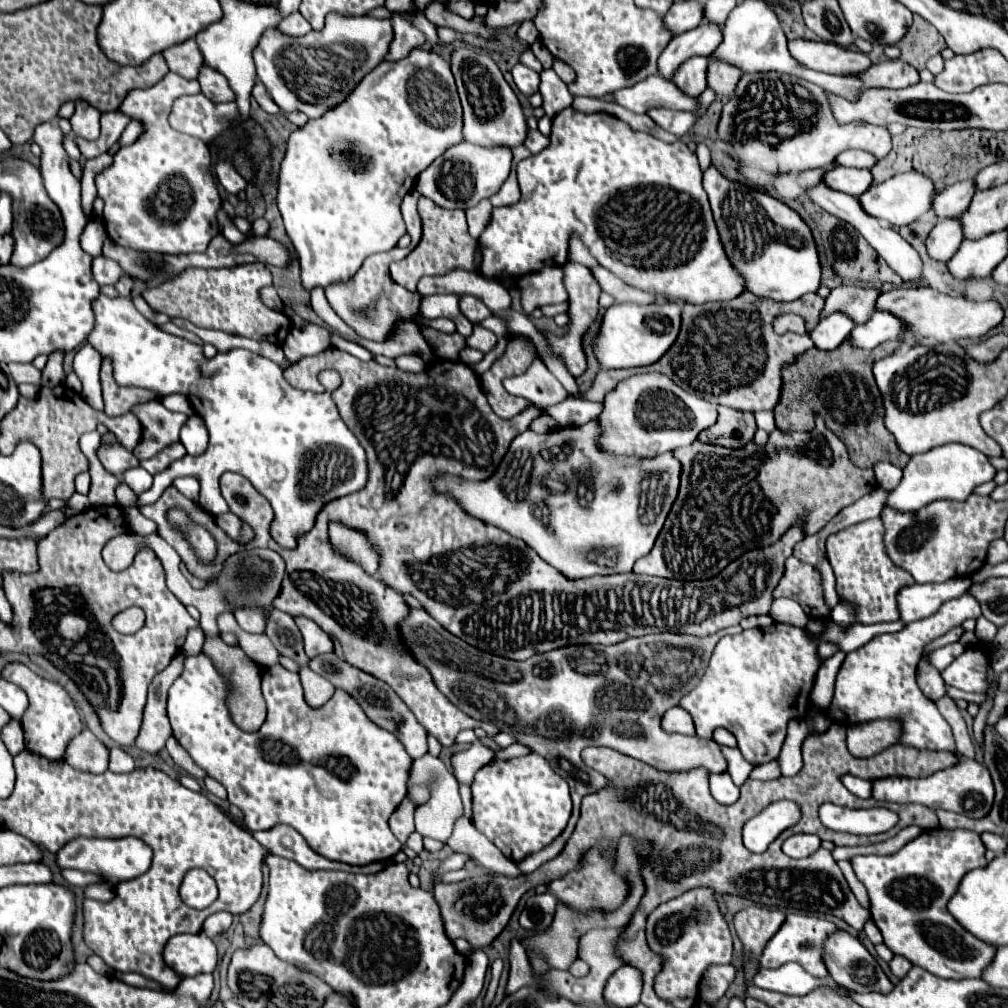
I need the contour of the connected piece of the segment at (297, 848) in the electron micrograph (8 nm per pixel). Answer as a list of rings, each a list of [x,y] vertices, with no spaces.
[[[279,825],[279,827],[267,829],[267,831],[257,831],[257,833],[253,833],[253,837],[269,853],[291,859],[305,869],[337,869],[337,871],[351,871],[351,873],[377,873],[383,869],[383,863],[369,863],[369,865],[355,867],[355,865],[347,865],[347,863],[329,861],[329,859],[317,855],[307,845],[307,841],[293,827],[287,827],[287,825]]]

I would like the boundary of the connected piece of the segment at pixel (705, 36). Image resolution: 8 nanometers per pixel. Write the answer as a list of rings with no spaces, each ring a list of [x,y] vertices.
[[[703,21],[699,27],[683,35],[673,37],[669,45],[663,49],[663,53],[659,55],[659,61],[657,61],[659,75],[669,81],[677,71],[677,67],[681,67],[687,59],[699,57],[699,55],[705,55],[705,57],[711,55],[711,51],[715,51],[721,39],[723,39],[721,27],[715,27],[707,21]]]

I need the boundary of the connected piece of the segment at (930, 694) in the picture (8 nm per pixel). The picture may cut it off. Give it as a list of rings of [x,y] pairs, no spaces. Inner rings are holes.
[[[921,661],[917,669],[917,685],[921,687],[923,695],[927,695],[927,699],[937,701],[939,697],[945,695],[945,683],[941,679],[941,673],[935,667],[927,665],[925,661]]]

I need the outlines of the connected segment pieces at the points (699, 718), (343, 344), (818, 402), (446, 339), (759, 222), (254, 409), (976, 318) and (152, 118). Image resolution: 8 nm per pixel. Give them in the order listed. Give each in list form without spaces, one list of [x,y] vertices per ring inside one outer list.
[[[775,623],[763,629],[747,629],[739,635],[725,635],[717,643],[709,667],[701,677],[699,685],[691,693],[687,693],[679,701],[679,705],[691,713],[699,737],[711,739],[713,729],[725,727],[735,735],[737,747],[743,757],[753,765],[761,765],[779,755],[785,739],[787,721],[791,717],[803,719],[807,715],[809,693],[819,665],[821,661],[817,659],[817,645],[807,643],[803,629],[787,623]]]
[[[337,335],[331,336],[331,345],[341,351],[345,351],[361,360],[370,361],[373,360],[373,355],[371,352],[367,351],[365,348],[360,345],[345,340]]]
[[[845,341],[835,351],[807,349],[799,359],[801,363],[789,363],[781,373],[781,399],[773,409],[779,431],[811,431],[815,413],[827,417],[827,427],[841,435],[855,467],[873,467],[877,461],[889,461],[903,469],[909,457],[899,451],[893,435],[883,425],[883,401],[871,375],[871,365],[879,359],[879,349],[859,351]]]
[[[421,327],[421,333],[423,337],[433,343],[437,355],[441,359],[449,359],[449,361],[457,361],[459,359],[459,351],[467,347],[465,343],[465,337],[459,335],[459,333],[453,333],[453,335],[447,335],[447,333],[439,333],[435,329],[423,329]]]
[[[709,167],[705,171],[703,187],[709,195],[709,203],[713,209],[713,217],[719,229],[723,249],[731,265],[735,267],[735,271],[743,277],[747,293],[753,293],[763,299],[773,299],[773,301],[795,301],[805,293],[817,291],[821,281],[821,267],[819,267],[815,241],[811,237],[811,229],[803,223],[803,219],[793,209],[789,209],[785,203],[765,193],[751,191],[747,185],[739,185],[735,181],[725,179],[715,167]]]
[[[99,295],[93,303],[95,307],[95,329],[87,337],[93,349],[99,351],[103,359],[111,359],[113,377],[123,387],[141,387],[157,393],[159,397],[167,397],[173,393],[181,393],[189,399],[195,413],[205,421],[209,431],[209,447],[203,455],[193,457],[185,455],[179,461],[173,461],[165,471],[155,475],[153,487],[138,495],[137,502],[143,505],[155,503],[159,495],[173,483],[177,477],[195,477],[199,481],[199,505],[213,515],[228,513],[229,507],[219,487],[219,477],[225,471],[235,471],[251,481],[251,485],[265,495],[275,511],[275,519],[271,523],[271,537],[283,549],[295,549],[299,537],[309,533],[315,525],[319,511],[331,503],[333,499],[345,497],[349,493],[361,491],[369,479],[369,465],[365,449],[359,439],[351,433],[351,429],[339,417],[337,405],[331,399],[331,393],[311,393],[293,389],[285,377],[283,369],[257,353],[247,349],[229,349],[225,353],[217,353],[213,359],[203,355],[203,345],[197,345],[185,337],[171,335],[145,319],[133,305],[129,297],[109,299]]]
[[[903,287],[881,293],[875,301],[875,311],[887,311],[905,323],[909,335],[917,343],[947,343],[959,339],[979,339],[1003,319],[1003,309],[997,301],[969,301],[955,299],[931,287]]]
[[[167,73],[149,89],[129,91],[119,105],[121,113],[143,125],[143,133],[133,145],[121,147],[111,167],[95,177],[99,197],[105,201],[105,231],[115,243],[171,255],[203,253],[219,233],[217,211],[221,209],[221,197],[217,179],[211,173],[211,151],[203,141],[171,129],[167,121],[177,97],[199,91],[195,79],[189,81],[177,73]]]

